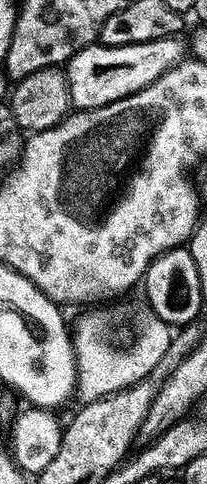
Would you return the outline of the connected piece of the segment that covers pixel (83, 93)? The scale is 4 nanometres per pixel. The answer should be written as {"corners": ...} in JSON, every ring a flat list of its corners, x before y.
{"corners":[[178,36,122,48,110,48,103,44,87,47,66,65,73,107,79,111,92,111,155,87,158,79,185,61,189,52,187,41]]}

